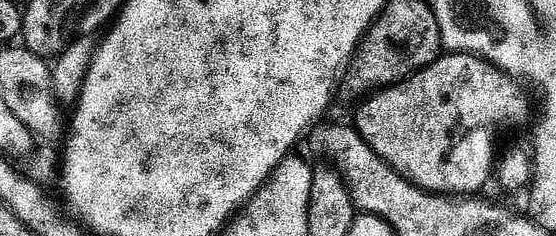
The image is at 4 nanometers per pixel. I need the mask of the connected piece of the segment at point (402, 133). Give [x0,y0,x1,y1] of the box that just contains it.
[354,52,528,198]

